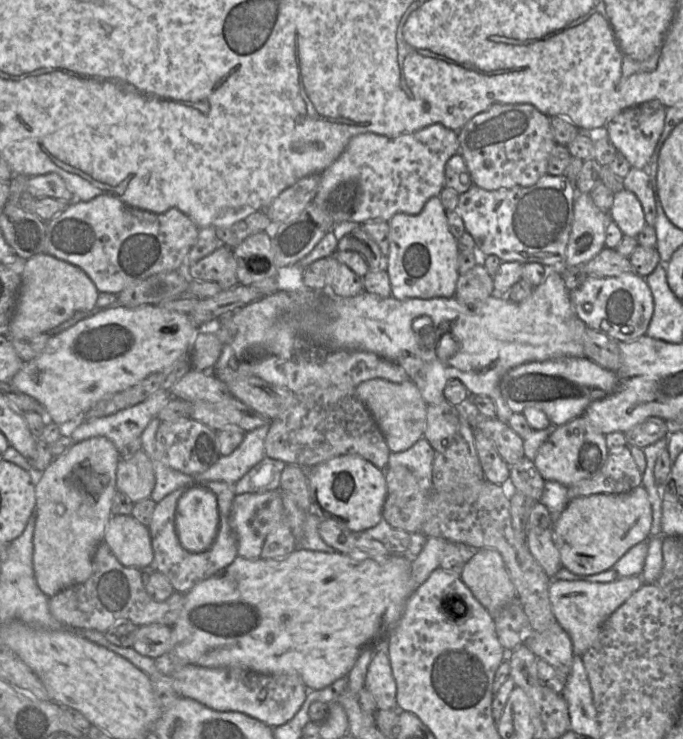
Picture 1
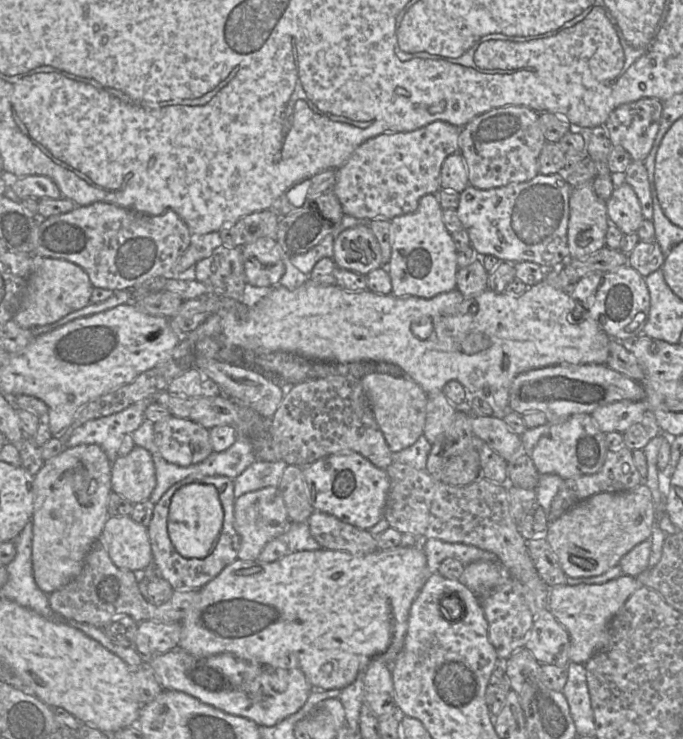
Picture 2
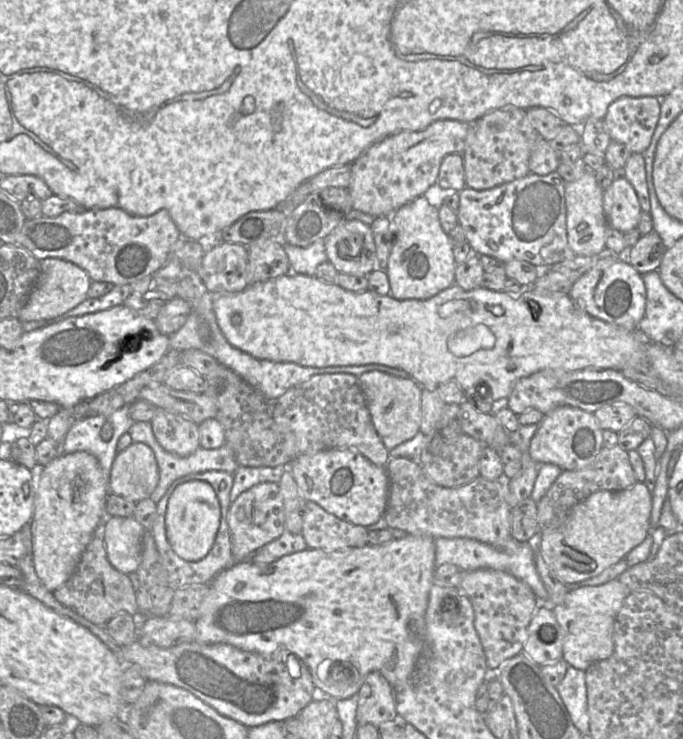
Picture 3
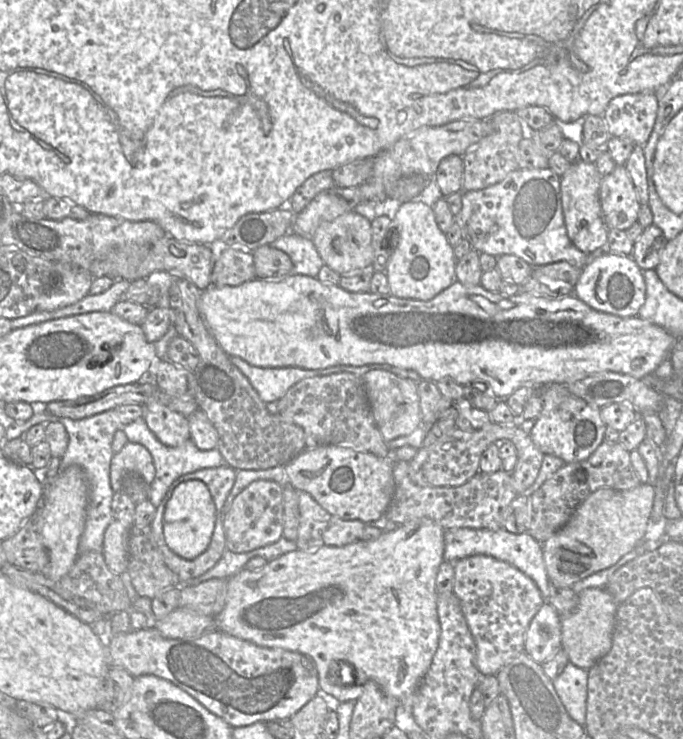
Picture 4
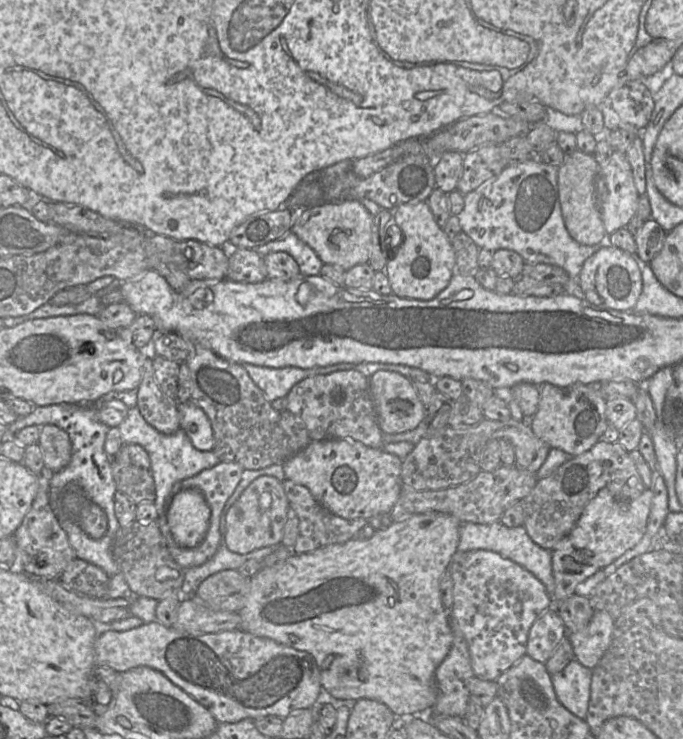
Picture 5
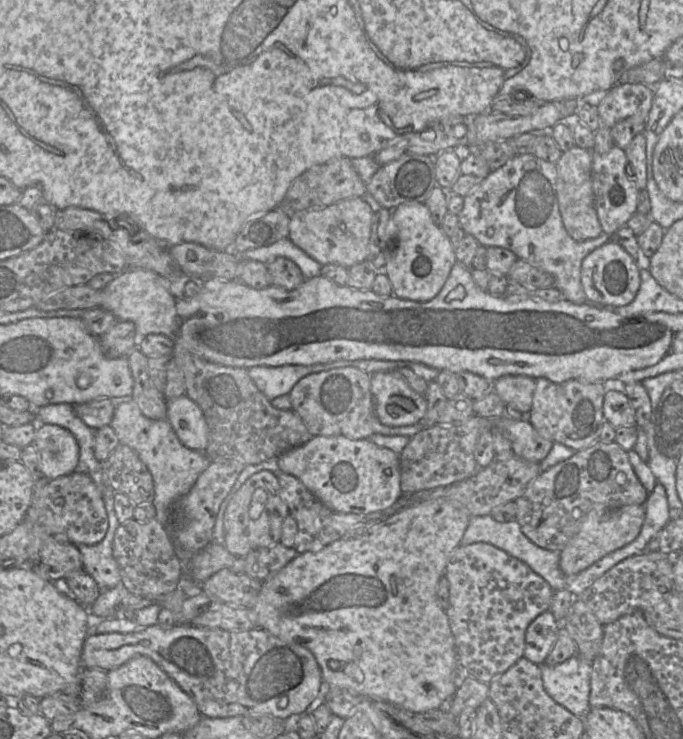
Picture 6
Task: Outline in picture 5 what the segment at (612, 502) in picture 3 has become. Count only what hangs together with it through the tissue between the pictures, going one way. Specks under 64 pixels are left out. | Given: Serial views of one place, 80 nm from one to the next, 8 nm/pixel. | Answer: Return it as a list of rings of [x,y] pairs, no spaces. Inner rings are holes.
[[[607,488],[598,491],[585,506],[570,533],[551,549],[555,582],[553,605],[573,595],[579,583],[614,562],[642,539],[647,527],[652,498],[651,488],[645,488],[633,500],[618,500]]]

